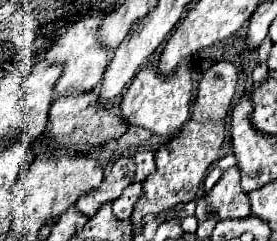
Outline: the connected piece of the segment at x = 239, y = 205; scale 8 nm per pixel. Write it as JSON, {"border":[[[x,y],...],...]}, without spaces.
{"border":[[[239,166],[223,170],[219,182],[207,194],[207,200],[219,220],[225,218],[247,218],[251,214],[249,198],[241,188]]]}

